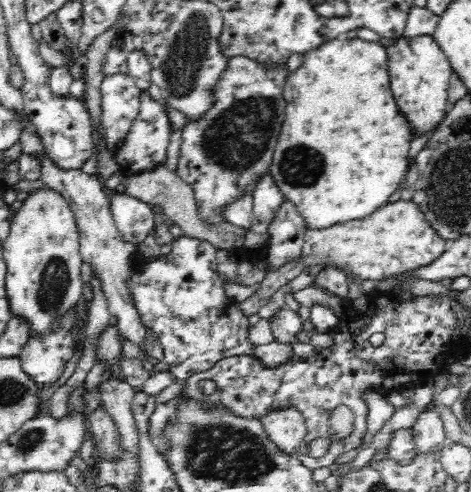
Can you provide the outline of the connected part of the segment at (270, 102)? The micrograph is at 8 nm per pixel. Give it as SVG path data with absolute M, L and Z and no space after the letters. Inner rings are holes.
M237 56L229 60L229 68L216 88L217 100L212 109L200 121L190 121L186 118L181 130L182 144L178 159L177 176L186 184L190 184L196 196L200 217L206 223L222 224L225 220L218 214L221 208L238 201L247 187L253 188L259 177L269 170L273 154L280 136L280 128L284 122L284 89L289 78L286 61L258 62L254 59Z

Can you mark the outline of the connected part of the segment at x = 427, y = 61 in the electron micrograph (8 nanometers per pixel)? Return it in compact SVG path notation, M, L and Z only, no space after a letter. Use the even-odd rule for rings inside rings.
M433 35L400 37L386 47L390 86L398 104L398 110L406 116L412 126L414 136L424 136L424 132L436 130L452 105L448 103L448 80L453 73L452 65Z

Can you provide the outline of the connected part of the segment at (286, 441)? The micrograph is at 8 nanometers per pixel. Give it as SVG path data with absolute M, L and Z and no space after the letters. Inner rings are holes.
M271 407L260 419L270 438L281 446L282 450L294 450L306 436L305 415L297 407Z

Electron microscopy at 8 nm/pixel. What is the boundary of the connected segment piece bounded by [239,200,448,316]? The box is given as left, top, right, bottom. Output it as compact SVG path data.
M392 202L378 208L374 214L361 220L349 221L326 228L309 228L306 230L302 256L292 264L281 266L265 274L260 288L246 300L239 303L244 314L256 315L269 299L277 299L277 290L288 280L296 278L304 266L334 267L340 269L348 281L347 301L357 311L366 312L369 299L361 289L363 280L384 280L392 274L400 274L412 268L426 266L439 258L446 250L448 242L438 237L435 230L426 221L414 202Z

